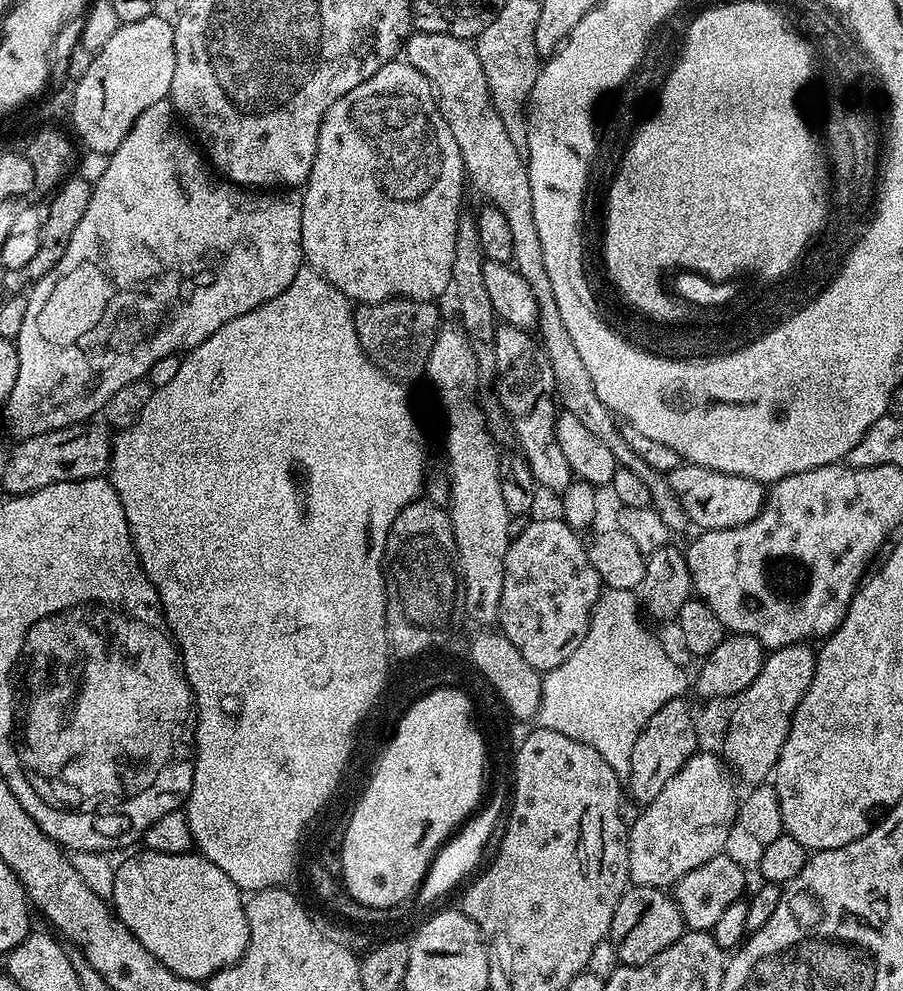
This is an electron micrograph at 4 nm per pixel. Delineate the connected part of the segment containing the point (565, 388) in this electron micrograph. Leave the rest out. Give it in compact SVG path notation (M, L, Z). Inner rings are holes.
M413 31L404 42L402 56L410 66L424 75L426 82L430 82L438 110L446 126L450 126L454 142L458 142L467 183L471 187L473 184L485 196L484 200L489 205L500 210L510 226L513 242L511 263L522 274L522 278L526 278L526 286L530 286L538 302L538 343L550 362L550 370L554 372L559 407L581 420L582 426L586 426L586 430L590 430L590 434L594 434L594 438L598 438L598 442L602 442L602 446L614 454L619 467L634 470L634 474L642 478L646 490L650 490L650 506L661 516L662 522L666 522L669 533L686 531L690 528L688 515L686 510L682 510L682 502L678 502L674 490L670 490L667 475L654 470L654 466L646 466L646 462L642 462L642 458L630 450L620 434L617 417L604 405L602 398L594 394L590 373L586 371L574 342L570 342L570 333L562 322L562 314L558 314L558 302L554 302L554 286L550 286L550 274L546 274L542 242L538 242L538 226L534 226L534 202L530 198L528 165L521 149L510 142L510 134L506 134L506 126L502 126L498 110L494 110L494 102L486 86L486 74L482 74L482 62L478 62L475 43L454 38L450 34Z

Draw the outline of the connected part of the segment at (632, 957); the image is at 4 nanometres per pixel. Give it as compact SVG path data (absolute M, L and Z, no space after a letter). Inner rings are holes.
M632 886L625 891L614 910L610 939L618 950L621 965L631 966L650 962L650 958L662 954L666 946L678 942L685 931L686 925L675 899L665 889Z

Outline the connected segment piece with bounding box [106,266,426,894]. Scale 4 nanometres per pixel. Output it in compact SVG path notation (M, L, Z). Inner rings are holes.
M301 267L298 274L294 274L294 282L278 294L278 298L270 298L262 306L226 322L206 342L202 342L197 348L193 348L181 359L178 366L178 374L174 374L171 382L166 382L166 386L155 389L146 402L138 422L134 422L129 428L123 429L113 439L112 461L108 463L107 479L112 481L114 490L122 502L122 510L126 510L126 522L132 535L132 541L136 547L136 553L140 559L140 565L144 567L144 573L148 580L156 588L156 593L160 595L160 601L164 607L164 619L166 628L174 637L175 643L180 649L180 659L184 662L184 673L188 679L188 685L192 687L194 697L194 724L196 720L196 756L194 755L194 778L188 791L186 801L186 811L190 822L190 834L195 851L199 855L205 856L230 882L234 882L240 887L241 893L251 894L260 892L264 888L278 888L278 881L292 869L292 848L296 848L297 833L300 832L300 824L312 816L312 811L316 809L316 804L328 796L328 788L336 784L336 772L340 772L340 764L344 764L344 752L348 752L348 732L352 732L352 724L356 724L360 712L368 708L368 700L376 696L376 688L380 688L380 680L384 680L384 607L380 605L380 571L376 568L376 560L380 560L382 554L382 542L388 537L390 526L394 518L405 506L412 503L421 495L424 487L426 467L424 468L424 436L420 433L420 428L416 425L416 416L412 413L412 404L408 401L408 392L403 383L399 380L387 376L382 369L368 360L368 356L362 350L358 342L358 334L354 326L353 301L347 296L343 296L327 278L315 272L313 268ZM292 468L300 468L304 475L304 492L296 489L296 480L292 477Z

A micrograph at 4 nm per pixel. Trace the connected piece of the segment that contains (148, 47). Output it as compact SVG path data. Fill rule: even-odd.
M163 15L147 16L142 22L121 24L120 29L102 46L102 50L93 55L90 70L82 78L75 81L72 88L70 124L76 127L75 135L80 135L79 143L87 151L110 154L126 138L126 134L134 126L138 114L142 110L150 110L154 102L168 100L170 82L174 82L174 34L176 29L173 21L163 20Z

